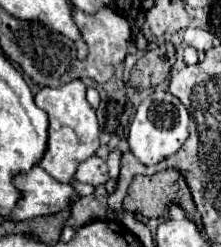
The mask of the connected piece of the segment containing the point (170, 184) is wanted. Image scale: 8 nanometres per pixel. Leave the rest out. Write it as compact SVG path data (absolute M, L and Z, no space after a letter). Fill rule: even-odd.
M166 169L152 177L134 177L122 207L132 215L142 213L146 219L160 219L172 203L178 203L188 215L194 217L196 207L192 205L188 185L176 169Z

